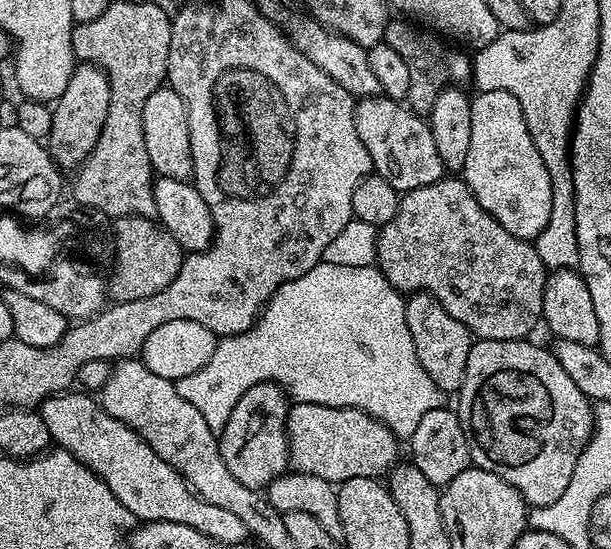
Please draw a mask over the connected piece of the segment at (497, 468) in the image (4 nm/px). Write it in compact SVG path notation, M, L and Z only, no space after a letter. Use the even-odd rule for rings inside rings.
M474 340L467 355L467 371L456 394L455 412L467 439L469 460L476 468L499 475L525 500L526 506L550 505L571 483L571 471L593 436L593 405L575 387L571 375L559 367L559 359L548 348L532 345L532 340Z

